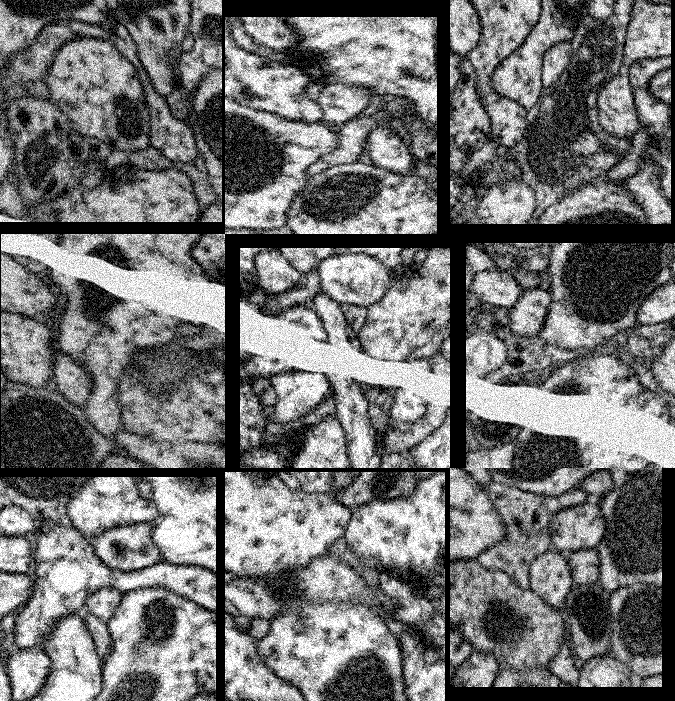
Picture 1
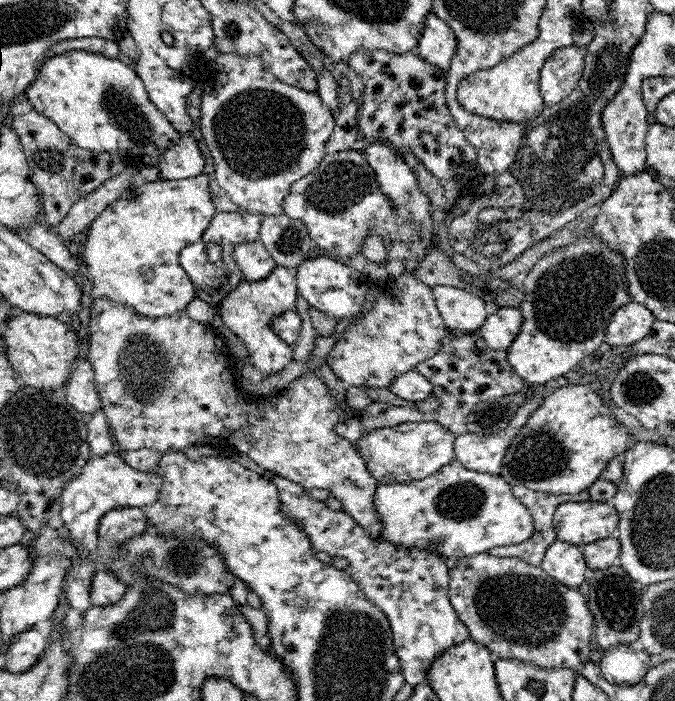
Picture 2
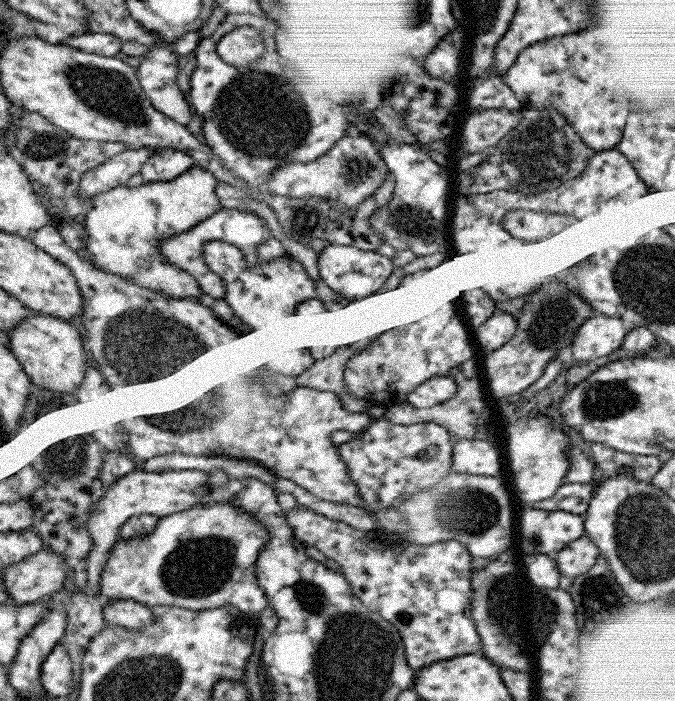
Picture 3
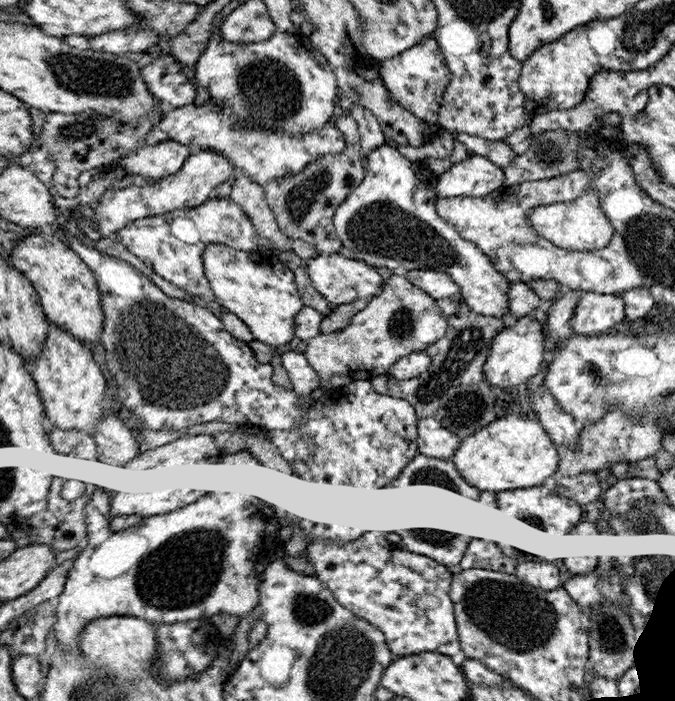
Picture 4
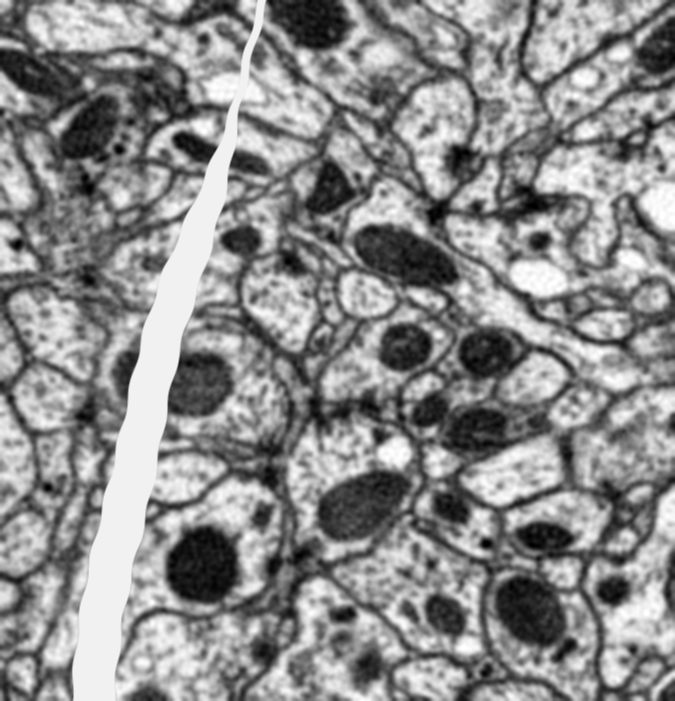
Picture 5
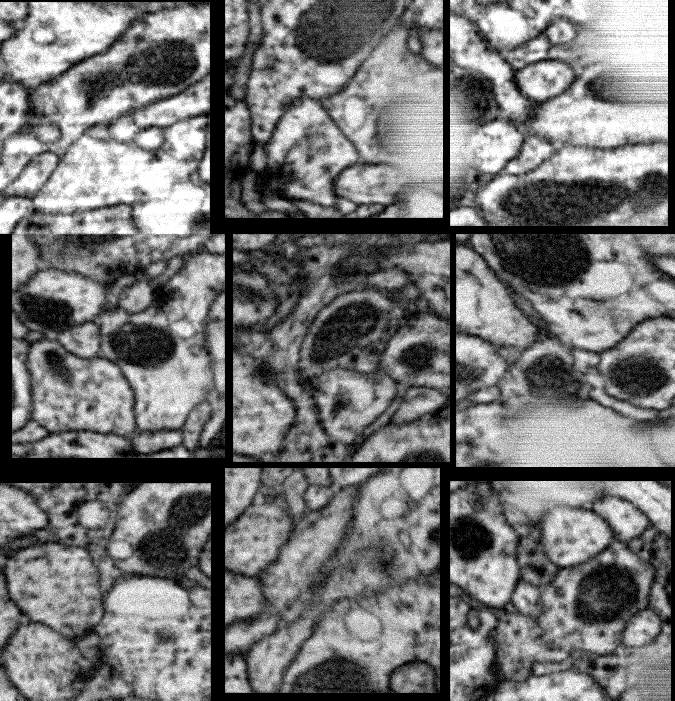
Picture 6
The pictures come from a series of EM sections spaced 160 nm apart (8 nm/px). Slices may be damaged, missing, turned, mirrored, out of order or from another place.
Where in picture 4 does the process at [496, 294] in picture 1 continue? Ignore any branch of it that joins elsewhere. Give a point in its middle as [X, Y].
[440, 286]

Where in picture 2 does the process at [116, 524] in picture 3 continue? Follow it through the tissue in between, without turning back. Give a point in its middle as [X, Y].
[110, 484]

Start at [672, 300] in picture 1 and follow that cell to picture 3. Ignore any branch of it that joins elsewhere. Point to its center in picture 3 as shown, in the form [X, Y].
[601, 335]

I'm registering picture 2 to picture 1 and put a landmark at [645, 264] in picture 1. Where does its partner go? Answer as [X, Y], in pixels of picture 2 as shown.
[620, 278]

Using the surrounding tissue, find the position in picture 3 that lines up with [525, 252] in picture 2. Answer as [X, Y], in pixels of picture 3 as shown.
[507, 232]

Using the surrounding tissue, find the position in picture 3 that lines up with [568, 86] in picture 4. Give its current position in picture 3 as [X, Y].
[561, 94]

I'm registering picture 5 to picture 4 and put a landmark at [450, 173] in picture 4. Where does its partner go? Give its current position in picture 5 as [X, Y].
[465, 194]

